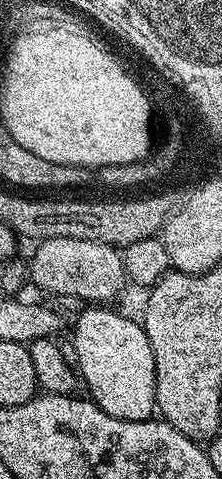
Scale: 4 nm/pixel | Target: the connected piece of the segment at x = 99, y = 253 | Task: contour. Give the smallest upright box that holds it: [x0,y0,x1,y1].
[28,237,126,304]

